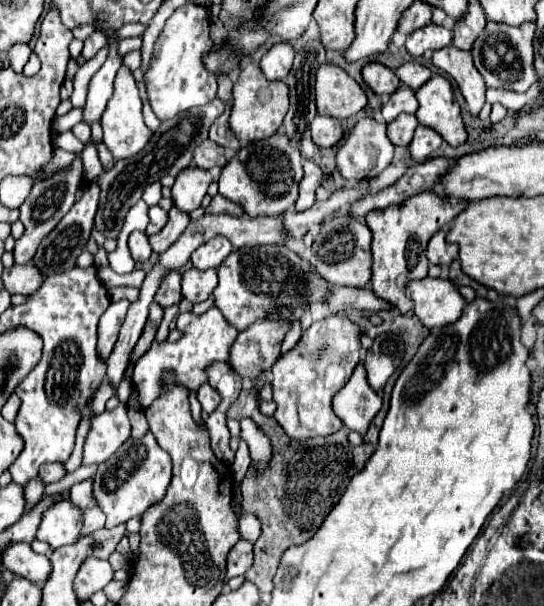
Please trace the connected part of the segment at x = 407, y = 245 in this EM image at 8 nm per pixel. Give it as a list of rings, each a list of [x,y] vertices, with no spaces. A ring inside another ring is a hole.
[[[435,191],[419,193],[405,201],[403,205],[391,205],[387,209],[375,209],[367,213],[365,221],[367,227],[373,233],[371,253],[373,253],[373,293],[385,301],[389,301],[393,307],[397,307],[401,313],[407,313],[413,303],[405,295],[407,281],[423,279],[429,271],[429,259],[425,255],[427,243],[435,231],[439,231],[447,221],[455,219],[469,203],[457,201],[447,195],[439,195]],[[399,275],[405,275],[407,279],[399,279]]]

